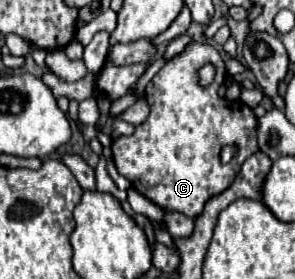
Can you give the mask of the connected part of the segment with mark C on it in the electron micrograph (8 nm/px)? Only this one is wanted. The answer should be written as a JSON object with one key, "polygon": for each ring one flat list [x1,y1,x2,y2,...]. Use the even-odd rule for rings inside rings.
{"polygon":[[191,42,147,84,145,98,151,108,147,122,137,126,135,134,113,140,113,162,119,174,163,210,177,210,195,218,213,194,223,192,233,182,245,158,257,152,257,116,241,100,231,102,217,94,225,78,219,52,211,44],[207,62,217,68,217,74,209,88,201,88,197,70],[225,144,239,144,239,152,229,164,219,162,219,150]]}

